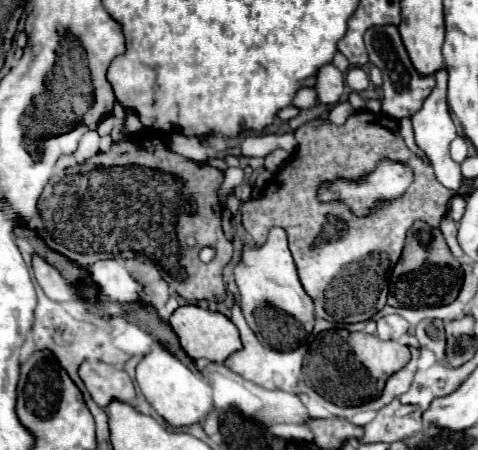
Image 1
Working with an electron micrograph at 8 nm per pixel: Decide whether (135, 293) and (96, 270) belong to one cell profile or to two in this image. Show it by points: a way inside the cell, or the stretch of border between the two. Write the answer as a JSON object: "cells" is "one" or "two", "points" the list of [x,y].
{"cells":"one","points":[[115,290]]}

